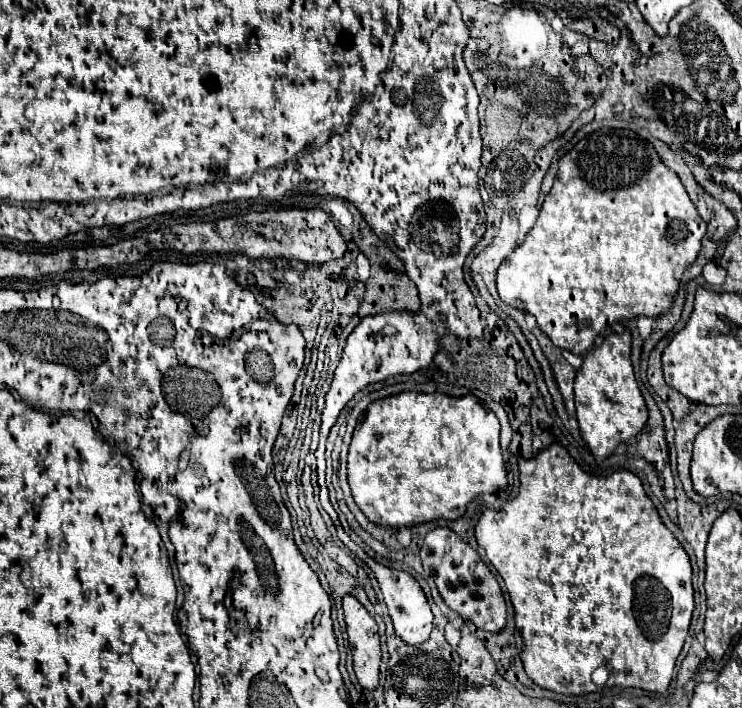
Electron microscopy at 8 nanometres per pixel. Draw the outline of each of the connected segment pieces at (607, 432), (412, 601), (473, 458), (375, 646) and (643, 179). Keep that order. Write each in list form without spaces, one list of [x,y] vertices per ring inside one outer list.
[[[625,330],[623,334],[607,336],[599,346],[595,346],[585,356],[583,366],[581,366],[581,370],[577,370],[577,378],[575,378],[575,408],[577,408],[577,422],[579,422],[581,436],[597,462],[611,456],[613,450],[621,442],[635,438],[639,434],[639,430],[643,430],[643,426],[647,422],[647,406],[645,406],[645,400],[637,386],[633,366],[631,366],[631,332],[629,330]]]
[[[341,528],[341,540],[345,540],[345,546],[351,548],[361,560],[365,560],[365,564],[373,570],[377,582],[379,582],[379,588],[383,592],[383,600],[387,604],[387,610],[389,610],[389,616],[391,616],[391,622],[395,626],[395,632],[401,636],[403,642],[407,644],[423,644],[429,634],[431,634],[431,622],[433,622],[433,612],[427,604],[427,598],[419,586],[419,582],[405,570],[397,570],[397,568],[389,568],[389,566],[383,566],[383,564],[377,564],[373,558],[369,558],[347,534],[345,530]]]
[[[401,392],[395,396],[387,396],[381,398],[377,402],[373,402],[367,412],[361,416],[361,420],[355,426],[353,432],[353,440],[349,446],[349,462],[347,462],[347,480],[355,498],[355,504],[361,508],[361,512],[375,524],[383,524],[383,526],[391,526],[391,528],[401,528],[401,526],[415,526],[421,522],[431,522],[431,520],[457,520],[465,514],[465,506],[477,498],[479,494],[485,492],[499,492],[507,486],[507,470],[505,470],[505,462],[501,456],[501,446],[499,446],[499,420],[495,418],[495,414],[491,414],[491,410],[487,410],[485,406],[481,406],[481,402],[475,396],[461,396],[461,398],[453,398],[447,394],[423,394],[423,392]]]
[[[353,596],[343,598],[343,612],[345,612],[349,646],[353,654],[355,676],[365,690],[375,690],[379,682],[379,664],[381,664],[377,622],[371,618],[365,606]]]
[[[597,130],[591,134],[591,138],[581,138],[565,156],[559,158],[557,180],[555,180],[551,192],[545,196],[545,202],[539,210],[539,218],[537,218],[535,226],[525,236],[523,244],[519,244],[503,260],[503,264],[497,270],[497,292],[505,304],[533,314],[537,318],[539,328],[551,338],[551,342],[557,348],[565,348],[577,356],[583,356],[593,346],[595,338],[613,322],[625,320],[625,318],[637,318],[637,316],[655,318],[669,310],[673,296],[677,294],[677,288],[681,282],[681,270],[685,272],[689,268],[689,264],[695,262],[705,230],[707,230],[707,224],[703,222],[703,218],[699,218],[699,212],[695,210],[683,184],[679,182],[679,176],[671,168],[663,166],[655,148],[647,140],[643,140],[639,134],[635,134],[631,130]]]

